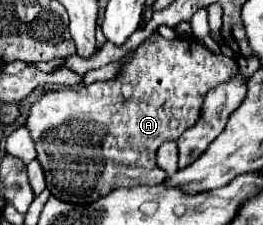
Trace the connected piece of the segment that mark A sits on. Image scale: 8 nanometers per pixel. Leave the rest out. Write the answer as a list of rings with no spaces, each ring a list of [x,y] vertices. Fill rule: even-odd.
[[[153,34],[135,50],[131,62],[125,64],[121,74],[113,80],[93,82],[81,90],[65,88],[43,94],[29,110],[25,126],[35,140],[37,160],[45,172],[49,192],[53,196],[61,196],[63,192],[73,194],[77,190],[97,190],[97,196],[105,196],[123,186],[135,188],[161,184],[167,174],[155,162],[157,148],[167,140],[177,140],[187,128],[191,128],[199,120],[205,92],[231,80],[235,74],[235,60],[205,50],[193,36],[171,42],[159,34]]]

